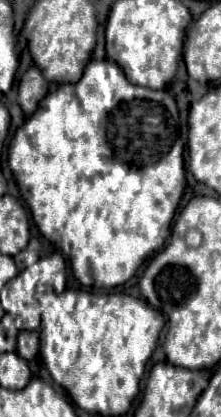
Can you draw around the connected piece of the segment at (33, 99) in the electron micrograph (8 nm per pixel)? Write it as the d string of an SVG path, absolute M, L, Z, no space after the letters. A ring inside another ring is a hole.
M33 65L23 73L23 77L19 81L19 97L17 97L17 101L19 101L25 115L31 115L35 111L37 103L47 95L47 89L49 89L49 83L41 75L39 67Z

